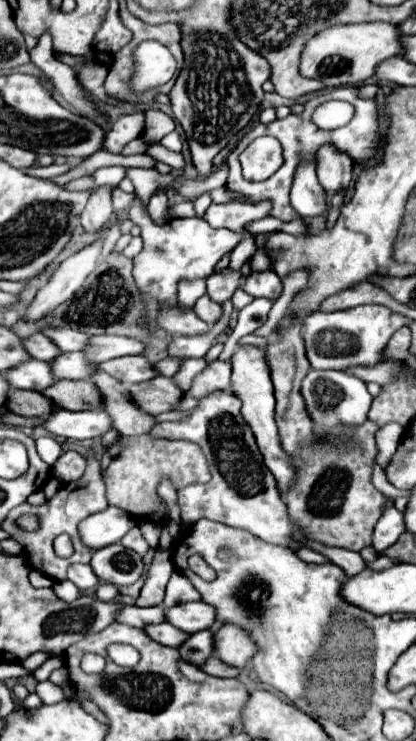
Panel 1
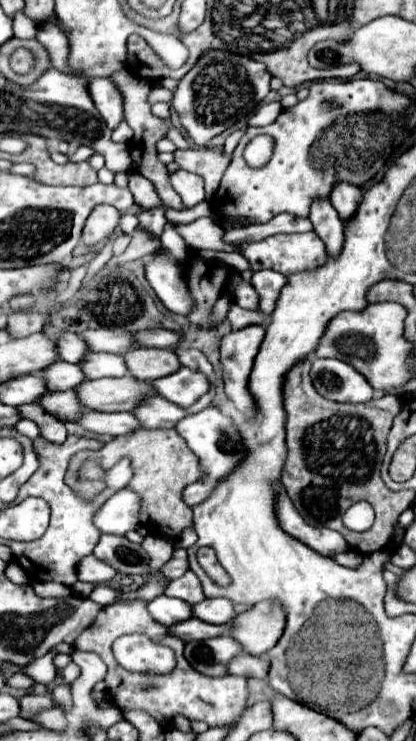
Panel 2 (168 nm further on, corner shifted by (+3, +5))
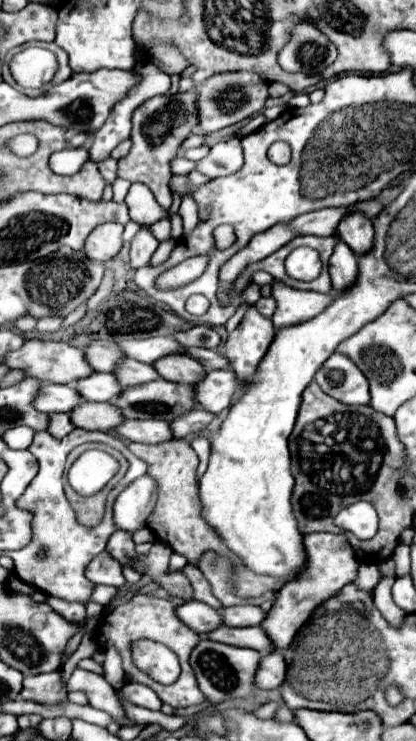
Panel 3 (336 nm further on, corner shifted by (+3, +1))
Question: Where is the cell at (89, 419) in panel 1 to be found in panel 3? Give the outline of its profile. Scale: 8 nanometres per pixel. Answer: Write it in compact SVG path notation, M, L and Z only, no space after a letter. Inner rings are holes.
M125 421L123 425L119 425L115 429L117 435L121 435L127 441L139 441L139 443L163 443L163 441L171 441L173 433L167 421Z

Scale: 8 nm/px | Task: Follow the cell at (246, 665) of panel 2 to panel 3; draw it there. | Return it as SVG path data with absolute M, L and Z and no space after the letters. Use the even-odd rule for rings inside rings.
M275 651L263 657L257 677L255 677L255 685L259 689L277 689L285 681L285 673L287 673L287 663L283 655Z

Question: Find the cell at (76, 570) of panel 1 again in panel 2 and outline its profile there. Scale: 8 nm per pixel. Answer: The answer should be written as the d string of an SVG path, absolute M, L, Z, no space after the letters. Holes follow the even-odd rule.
M87 555L81 563L79 563L79 569L77 569L77 577L79 581L85 581L85 583L93 583L93 585L101 585L101 583L107 583L115 577L115 569L109 567L107 563L99 561L95 555Z

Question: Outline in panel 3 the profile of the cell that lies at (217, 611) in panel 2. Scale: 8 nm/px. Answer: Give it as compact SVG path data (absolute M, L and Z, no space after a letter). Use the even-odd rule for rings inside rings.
M239 605L239 607L227 607L221 611L223 619L231 627L253 627L261 625L263 619L267 617L267 611L255 605Z

